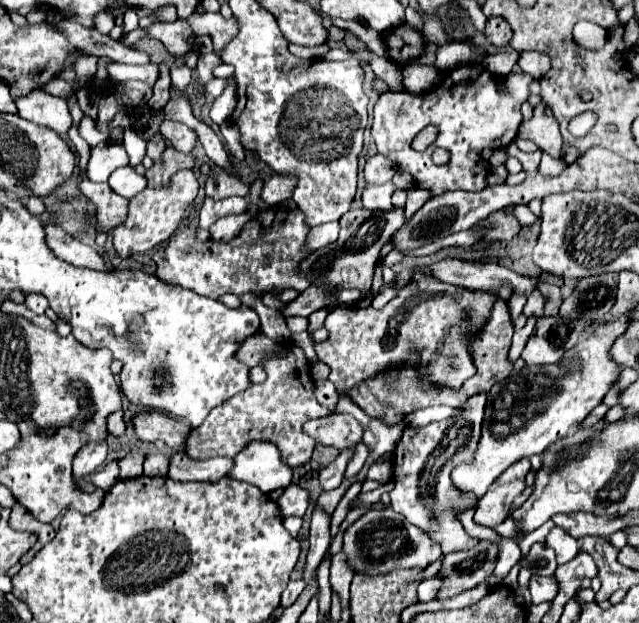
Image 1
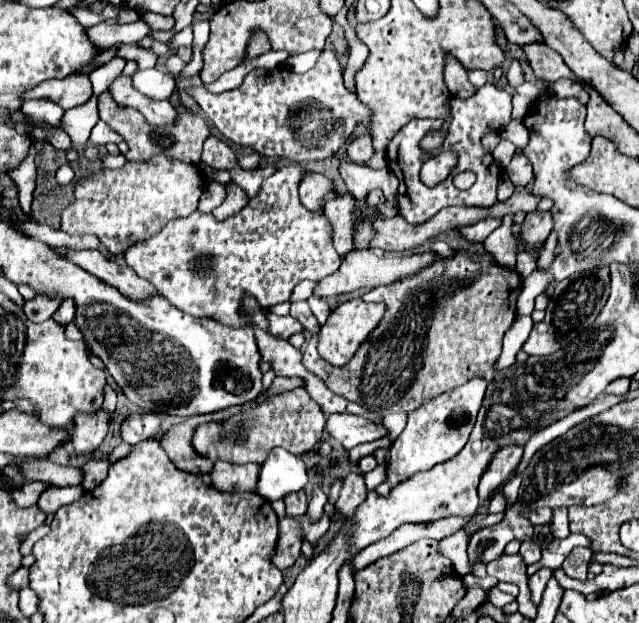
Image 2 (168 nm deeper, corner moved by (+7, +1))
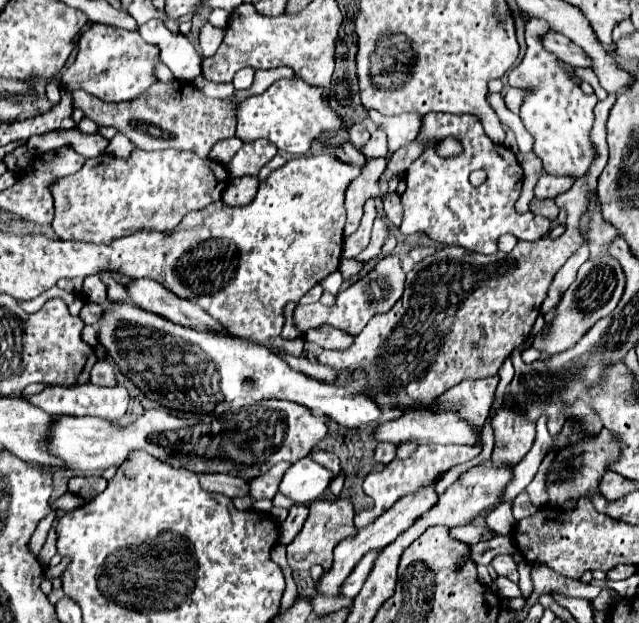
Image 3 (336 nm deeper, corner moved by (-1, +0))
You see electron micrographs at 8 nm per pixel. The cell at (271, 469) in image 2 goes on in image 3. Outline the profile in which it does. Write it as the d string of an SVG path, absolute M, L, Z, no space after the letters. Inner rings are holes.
M303 458L287 470L279 490L297 504L309 504L317 500L331 484L335 474L311 458Z

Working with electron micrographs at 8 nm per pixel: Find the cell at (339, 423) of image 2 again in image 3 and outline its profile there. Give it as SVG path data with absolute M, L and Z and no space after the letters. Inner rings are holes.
M415 410L409 412L405 416L401 416L399 420L387 422L387 424L379 424L375 430L375 438L379 442L389 440L389 442L419 442L419 444L461 444L461 446L475 446L481 444L481 430L473 424L469 424L467 420L459 418L459 414L451 414L451 412L437 412L431 414L427 410Z

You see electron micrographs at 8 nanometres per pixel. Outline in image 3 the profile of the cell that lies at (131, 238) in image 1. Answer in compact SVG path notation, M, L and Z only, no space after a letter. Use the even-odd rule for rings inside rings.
M133 150L127 160L105 152L87 160L77 174L57 178L51 184L51 196L55 200L55 220L51 228L63 240L87 238L89 242L111 242L111 238L123 238L123 234L133 234L137 230L173 230L187 212L201 210L203 206L221 200L227 184L229 172L223 164L209 158L199 158L191 150Z

